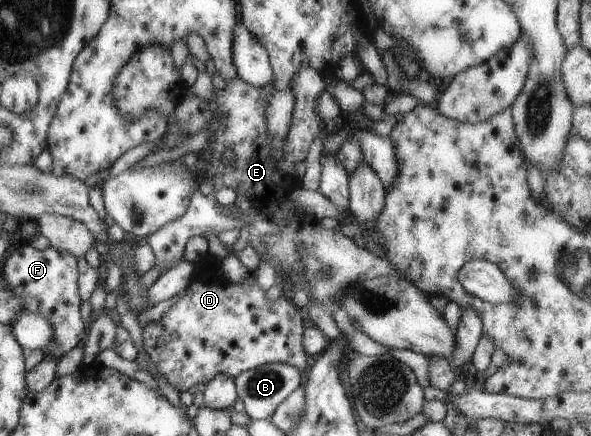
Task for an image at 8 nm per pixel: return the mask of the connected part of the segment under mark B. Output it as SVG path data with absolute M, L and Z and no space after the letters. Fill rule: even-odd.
M282 363L263 364L240 373L234 380L238 399L243 401L247 415L253 420L269 419L279 404L303 383L301 373L296 367Z

